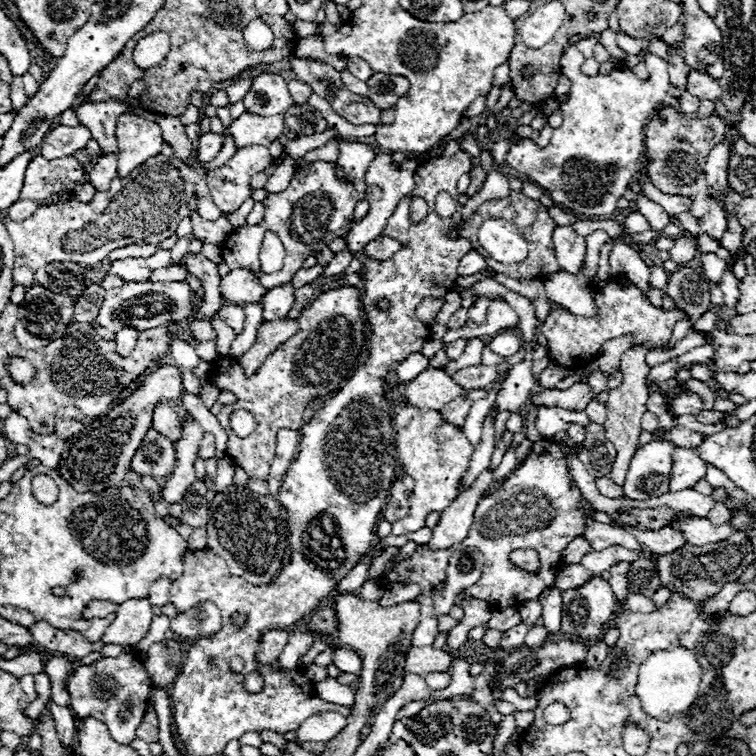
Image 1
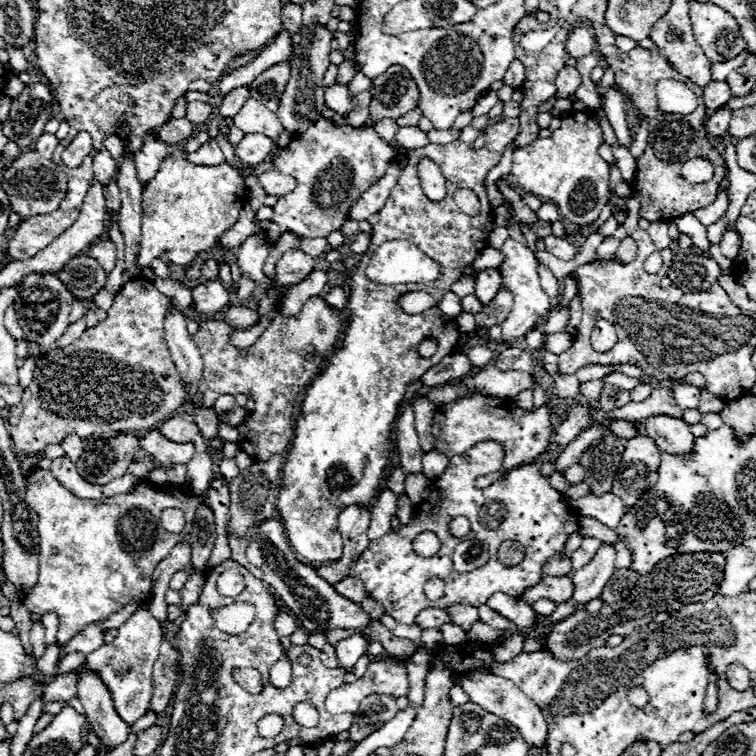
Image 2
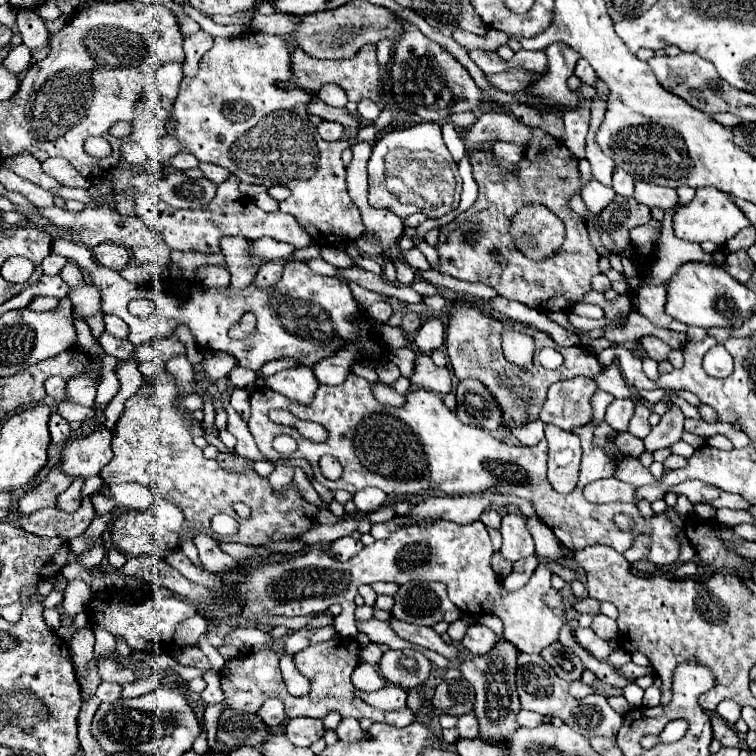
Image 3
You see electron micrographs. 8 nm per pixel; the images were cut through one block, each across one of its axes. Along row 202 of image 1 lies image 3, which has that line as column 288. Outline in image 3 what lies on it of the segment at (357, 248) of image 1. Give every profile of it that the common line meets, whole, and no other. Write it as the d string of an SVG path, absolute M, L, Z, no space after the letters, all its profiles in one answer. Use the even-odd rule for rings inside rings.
M294 366L288 370L282 370L274 376L266 378L266 388L276 390L284 394L290 400L296 400L300 404L310 404L314 398L314 392L318 388L318 380L312 372L312 368Z

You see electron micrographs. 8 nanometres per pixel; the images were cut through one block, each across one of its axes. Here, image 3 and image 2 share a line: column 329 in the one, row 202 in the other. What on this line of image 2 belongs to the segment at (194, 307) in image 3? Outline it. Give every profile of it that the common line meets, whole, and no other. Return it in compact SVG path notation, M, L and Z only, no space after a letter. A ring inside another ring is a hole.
M320 118L274 158L274 168L290 174L296 180L296 188L288 196L278 198L272 222L278 224L280 234L290 232L300 240L328 236L342 228L358 198L386 174L392 156L392 146L380 140L374 128L334 126L326 118Z

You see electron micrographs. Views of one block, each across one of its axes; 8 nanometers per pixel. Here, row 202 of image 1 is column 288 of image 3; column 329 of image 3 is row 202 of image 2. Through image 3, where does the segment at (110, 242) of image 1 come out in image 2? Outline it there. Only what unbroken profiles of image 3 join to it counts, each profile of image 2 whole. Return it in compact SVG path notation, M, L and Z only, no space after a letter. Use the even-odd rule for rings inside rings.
M166 156L160 162L160 172L148 180L142 194L142 242L140 242L140 254L138 254L138 266L144 268L152 262L152 258L158 258L162 252L170 256L172 264L190 264L198 252L208 252L214 248L218 234L228 230L242 210L246 200L244 178L232 164L224 162L218 166L196 166L184 160L182 156Z

